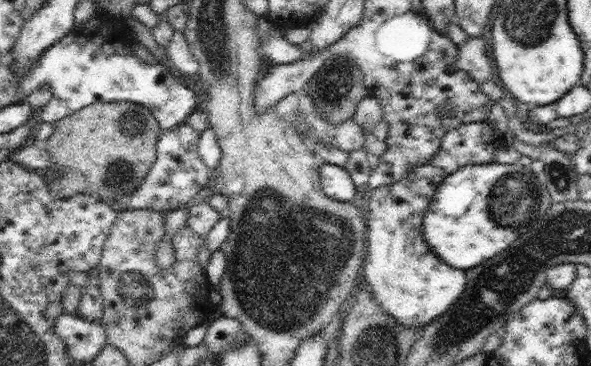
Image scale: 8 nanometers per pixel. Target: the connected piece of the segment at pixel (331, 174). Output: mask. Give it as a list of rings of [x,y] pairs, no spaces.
[[[322,162],[320,165],[320,182],[328,198],[339,202],[352,202],[357,188],[344,167]]]

